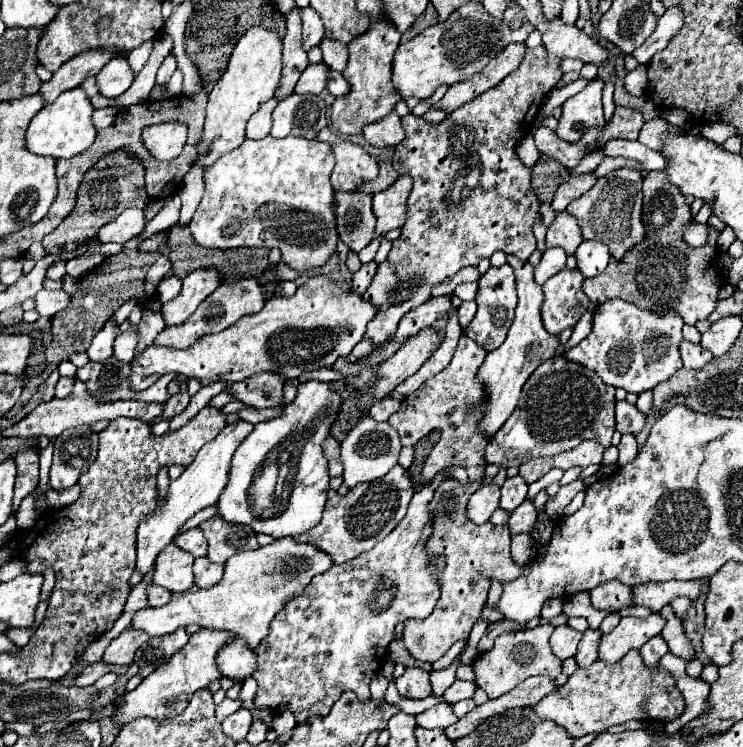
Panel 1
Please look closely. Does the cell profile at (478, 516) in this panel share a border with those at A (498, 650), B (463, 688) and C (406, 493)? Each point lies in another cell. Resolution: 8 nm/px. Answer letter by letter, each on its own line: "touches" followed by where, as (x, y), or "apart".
A: apart
B: apart
C: apart

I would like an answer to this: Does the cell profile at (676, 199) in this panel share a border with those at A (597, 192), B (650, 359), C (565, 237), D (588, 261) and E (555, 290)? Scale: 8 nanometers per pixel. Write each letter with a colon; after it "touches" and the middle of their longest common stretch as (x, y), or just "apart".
A: touches (641, 221)
B: touches (643, 308)
C: apart
D: touches (602, 271)
E: touches (585, 292)

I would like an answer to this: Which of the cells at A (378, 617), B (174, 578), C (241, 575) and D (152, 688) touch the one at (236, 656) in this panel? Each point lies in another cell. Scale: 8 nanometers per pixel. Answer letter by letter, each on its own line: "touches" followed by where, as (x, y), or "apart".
A: touches (255, 662)
B: apart
C: touches (245, 643)
D: touches (218, 653)

